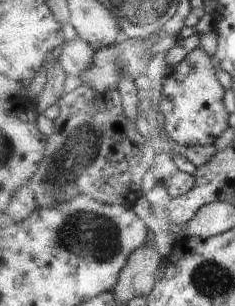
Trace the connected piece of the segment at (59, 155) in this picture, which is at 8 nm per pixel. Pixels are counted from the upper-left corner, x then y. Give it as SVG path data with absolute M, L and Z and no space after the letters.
M76 83L74 89L65 94L58 103L60 116L54 120L55 133L48 143L47 157L41 162L37 177L33 178L33 192L40 207L47 208L47 199L67 201L79 195L89 195L106 204L121 204L132 207L141 199L141 187L147 171L156 162L157 147L142 125L137 125L127 114L124 95L119 89L106 94L87 84Z

